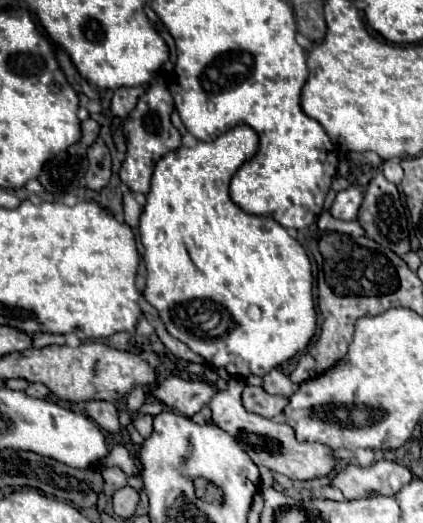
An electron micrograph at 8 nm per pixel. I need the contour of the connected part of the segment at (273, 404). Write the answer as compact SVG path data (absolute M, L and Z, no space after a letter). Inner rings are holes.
M245 386L243 390L243 406L245 410L259 414L263 418L275 418L283 412L287 404L285 396L269 396L263 388L257 386Z

